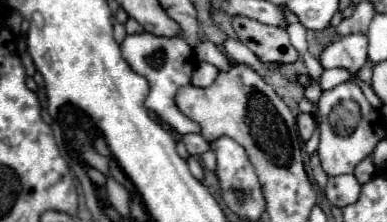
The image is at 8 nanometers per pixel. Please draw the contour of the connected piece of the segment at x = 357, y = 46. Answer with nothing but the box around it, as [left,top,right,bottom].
[319,34,367,74]

